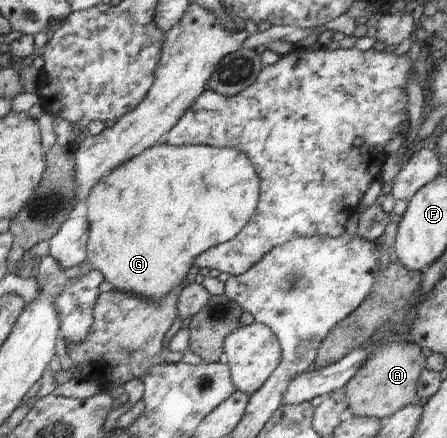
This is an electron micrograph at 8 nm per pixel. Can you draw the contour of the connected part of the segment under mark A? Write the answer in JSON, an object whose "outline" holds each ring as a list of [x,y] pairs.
{"outline":[[[395,341],[379,347],[363,363],[363,366],[353,375],[345,386],[345,403],[349,413],[358,417],[386,418],[393,416],[407,405],[417,403],[418,382],[427,366],[427,357],[417,343]]]}

